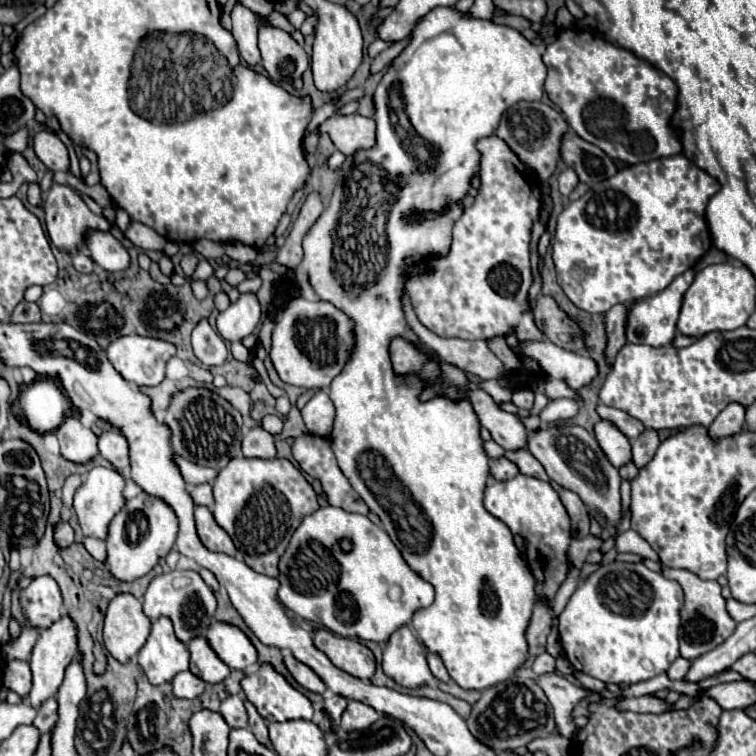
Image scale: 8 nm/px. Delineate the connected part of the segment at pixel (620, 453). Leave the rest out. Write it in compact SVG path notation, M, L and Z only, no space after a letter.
M601 420L594 426L596 440L613 467L619 469L631 461L629 439L612 423Z

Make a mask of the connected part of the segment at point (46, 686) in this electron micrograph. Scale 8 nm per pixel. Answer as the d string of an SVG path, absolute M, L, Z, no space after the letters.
M61 615L61 619L57 619L51 627L47 627L41 637L37 639L35 647L33 647L33 653L31 653L31 659L29 659L29 665L31 665L31 671L33 671L33 689L27 697L27 701L37 709L45 699L53 697L63 681L63 675L65 675L65 669L73 663L73 659L77 657L79 653L79 645L77 645L77 625L73 621L71 615Z

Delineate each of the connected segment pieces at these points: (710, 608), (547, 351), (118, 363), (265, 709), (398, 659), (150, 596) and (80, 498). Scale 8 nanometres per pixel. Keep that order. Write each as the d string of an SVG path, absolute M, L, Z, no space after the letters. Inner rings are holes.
M661 565L661 573L667 579L675 579L683 589L683 607L681 607L681 627L679 627L679 645L681 645L681 657L685 659L697 659L699 655L715 649L719 643L723 643L735 629L733 617L727 613L725 599L721 595L721 585L717 581L705 581L697 577L695 573L687 569L671 569L667 565Z
M519 341L519 353L523 359L535 361L541 373L563 379L571 389L587 385L597 375L593 359L565 351L551 341Z
M141 335L119 337L107 347L107 357L123 379L139 387L159 385L165 379L165 365L175 355L175 345Z
M263 663L257 673L243 677L241 687L247 701L255 705L263 719L313 719L311 701L301 691L291 687L271 663Z
M401 625L383 645L383 671L409 689L421 687L433 677L425 659L425 649L409 625Z
M171 571L171 573L157 575L149 583L145 591L145 601L143 601L145 615L149 619L157 619L161 615L169 617L173 621L177 637L185 643L189 643L193 637L207 633L209 623L215 615L215 609L217 609L217 599L213 589L195 571Z
M93 467L87 473L87 479L81 483L81 487L75 491L75 501L73 501L73 509L77 513L79 525L83 529L83 535L87 537L97 537L97 539L105 539L107 537L107 525L109 521L121 511L121 507L125 505L125 497L123 497L123 489L125 489L125 479L121 473L117 473L111 467Z

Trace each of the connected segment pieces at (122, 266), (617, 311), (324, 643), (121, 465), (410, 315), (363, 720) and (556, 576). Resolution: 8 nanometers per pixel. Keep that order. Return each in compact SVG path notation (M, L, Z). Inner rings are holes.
M93 231L87 237L87 251L91 253L93 261L103 267L105 271L125 271L129 269L131 257L127 249L111 235Z
M629 303L615 305L605 315L605 333L607 333L607 345L605 345L605 361L607 365L613 363L613 357L619 353L619 349L627 343L625 341L625 313L629 313Z
M317 629L313 633L313 643L333 661L333 665L349 675L361 681L369 681L373 677L375 655L361 641L341 637L329 629Z
M103 431L99 437L99 453L103 459L107 459L117 471L127 471L129 457L127 457L127 445L125 437L121 437L117 431Z
M407 293L401 298L403 313L409 329L429 347L433 349L441 359L447 363L465 369L471 375L477 375L481 379L497 379L503 373L503 363L495 357L495 353L485 345L485 341L465 341L457 337L439 337L433 331L429 331L421 321L417 319L413 305Z
M349 701L339 727L343 731L357 731L357 729L367 729L369 725L373 725L373 721L377 721L379 715L373 707L361 703L361 701Z
M519 473L509 481L487 485L485 509L493 517L503 521L511 529L511 533L517 533L525 539L525 559L537 583L537 601L545 601L549 607L553 607L555 593L559 591L561 583L567 579L571 571L567 551L573 539L571 519L567 515L565 505L559 499L559 493L551 487L551 483Z

